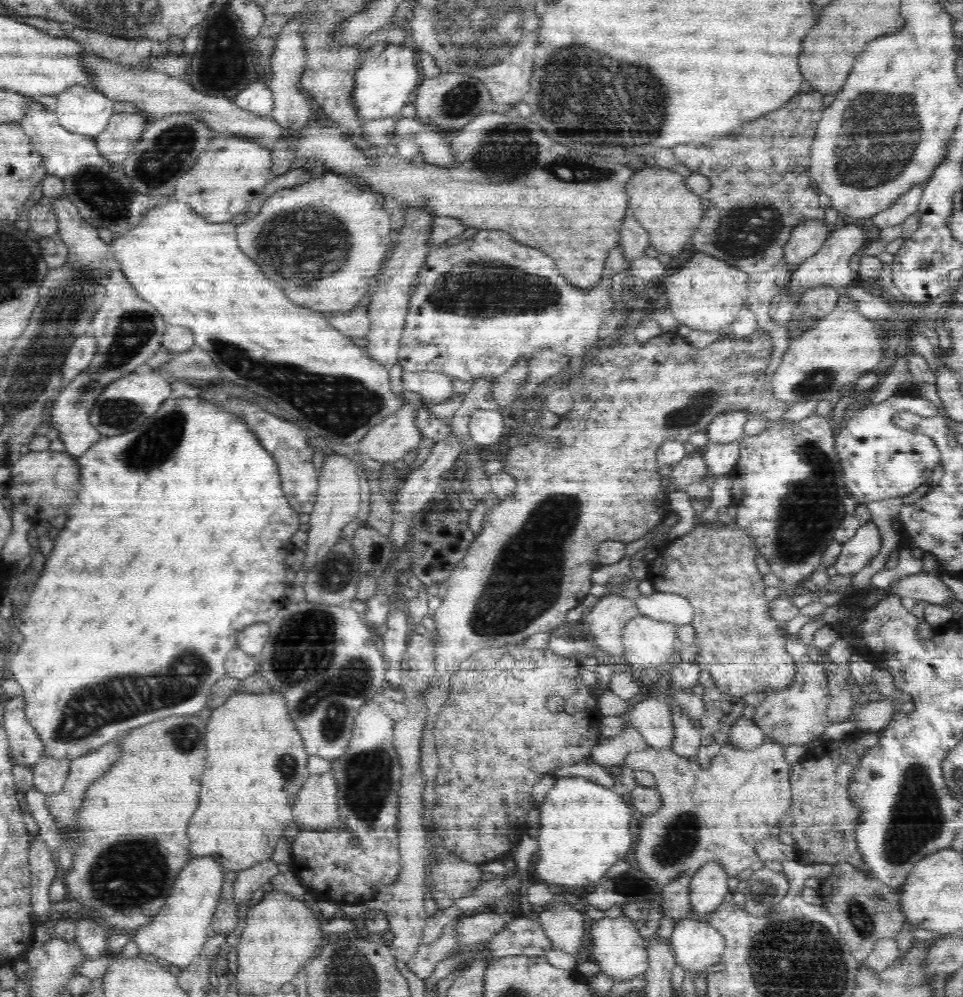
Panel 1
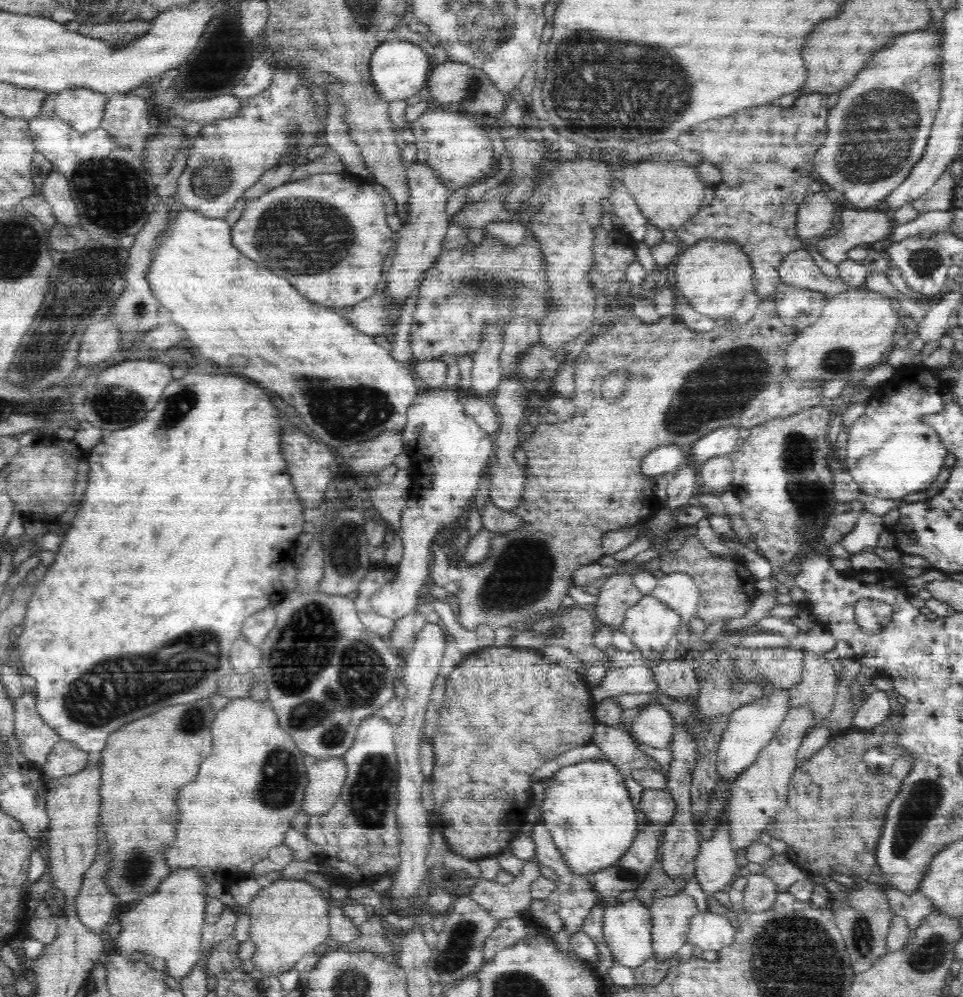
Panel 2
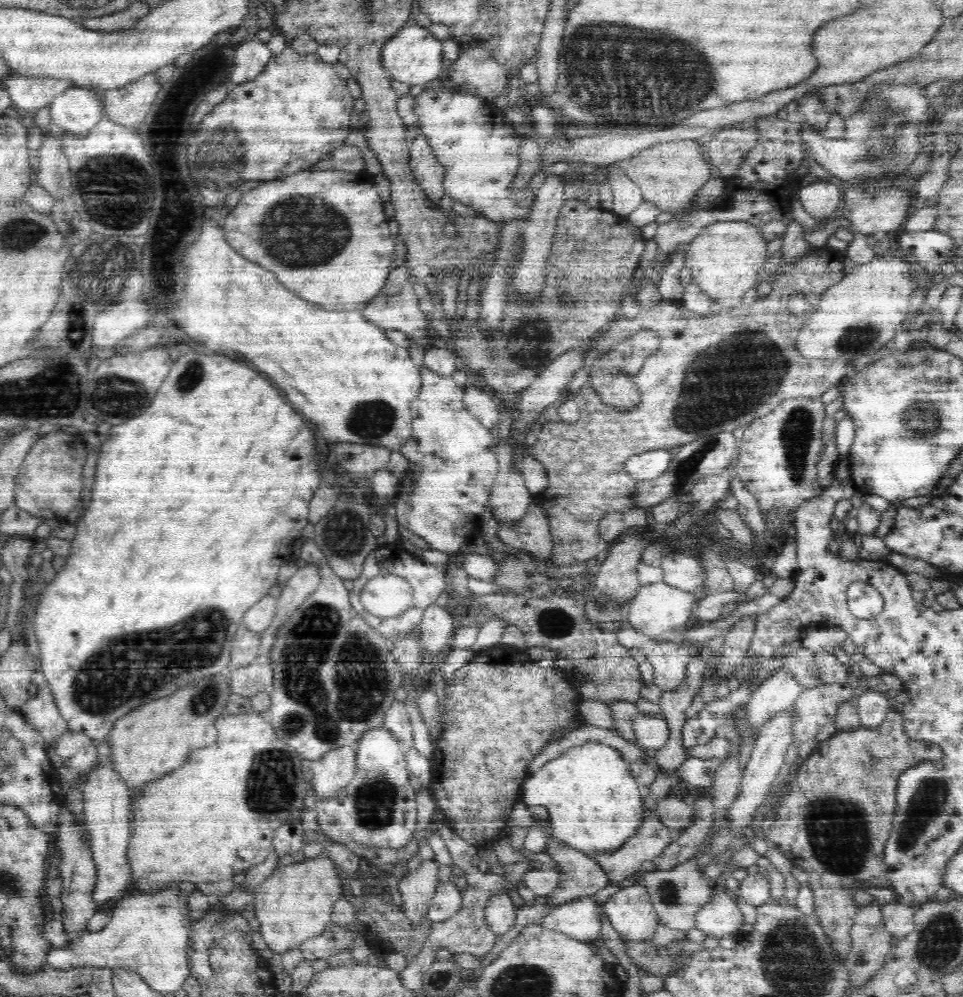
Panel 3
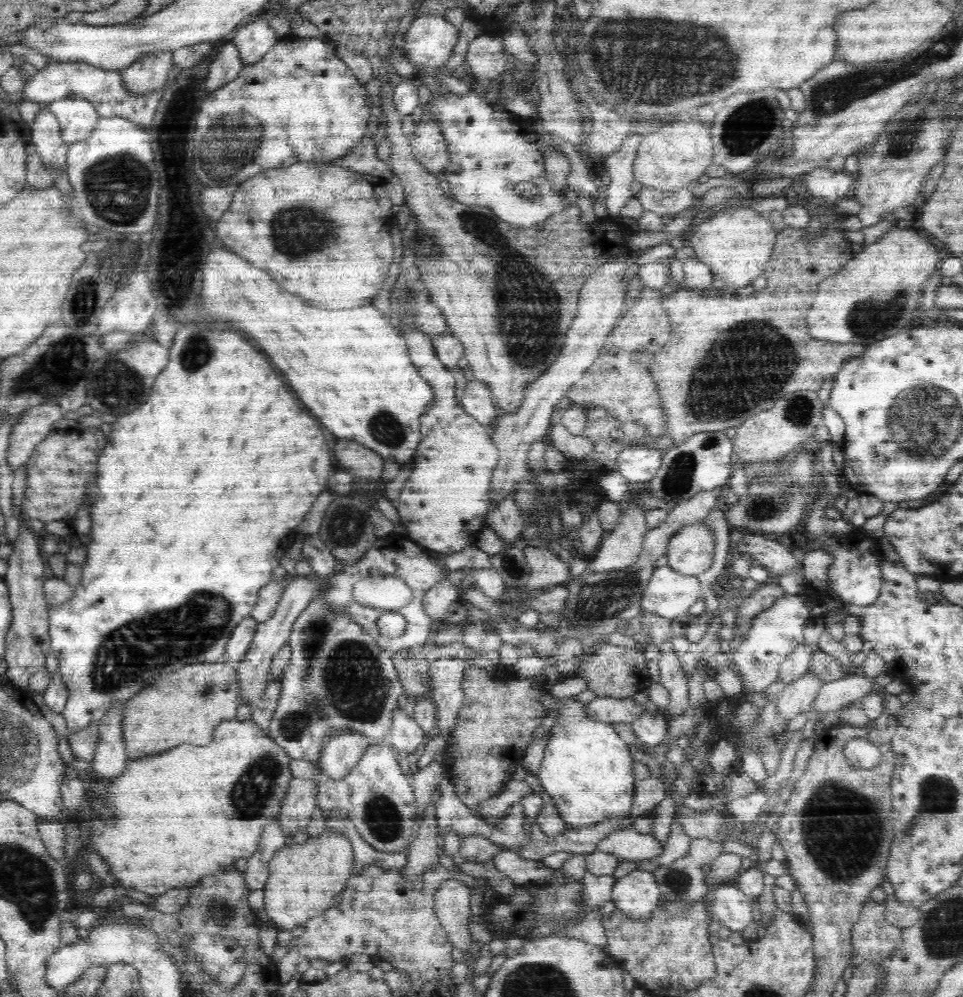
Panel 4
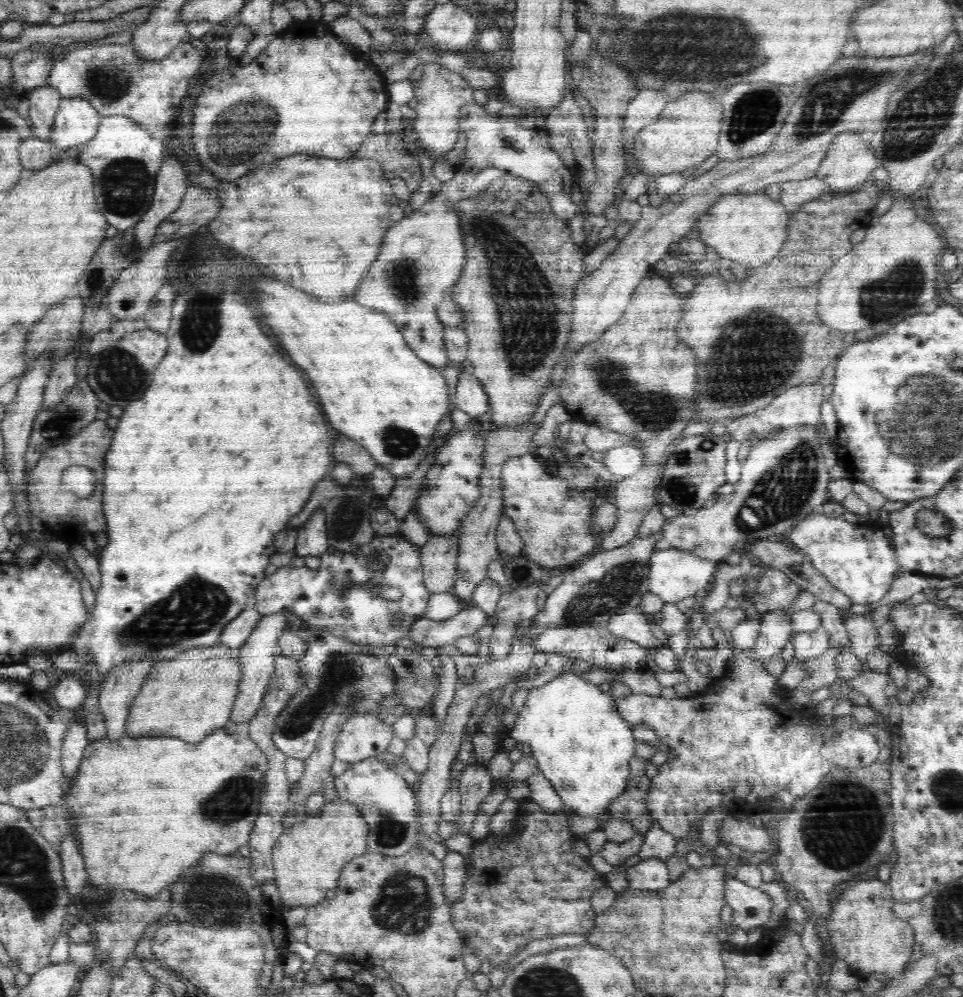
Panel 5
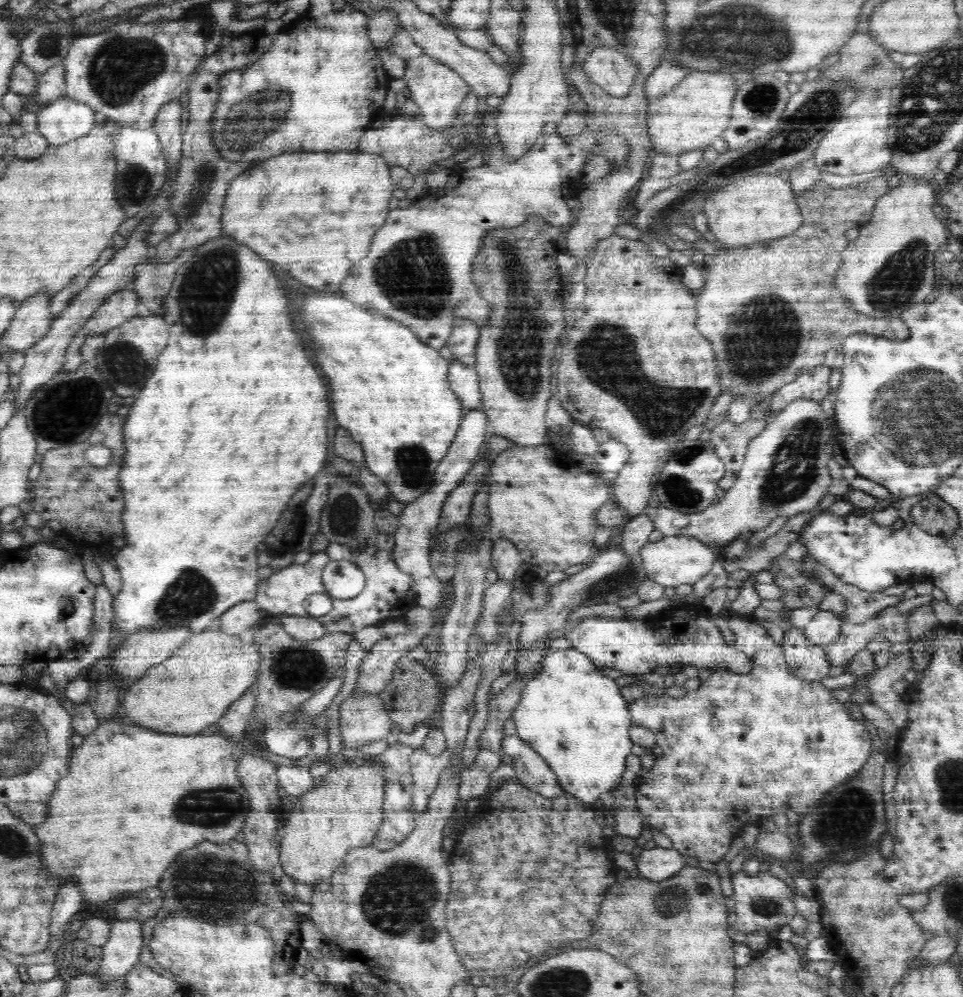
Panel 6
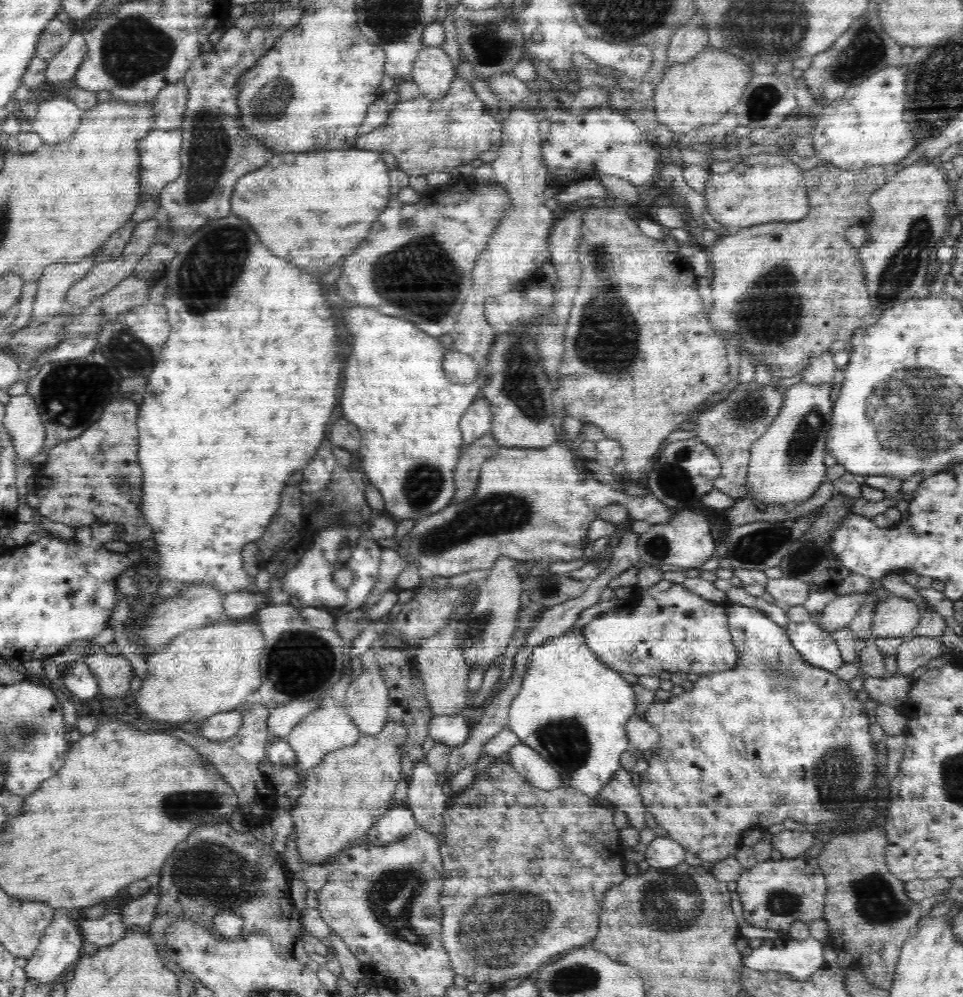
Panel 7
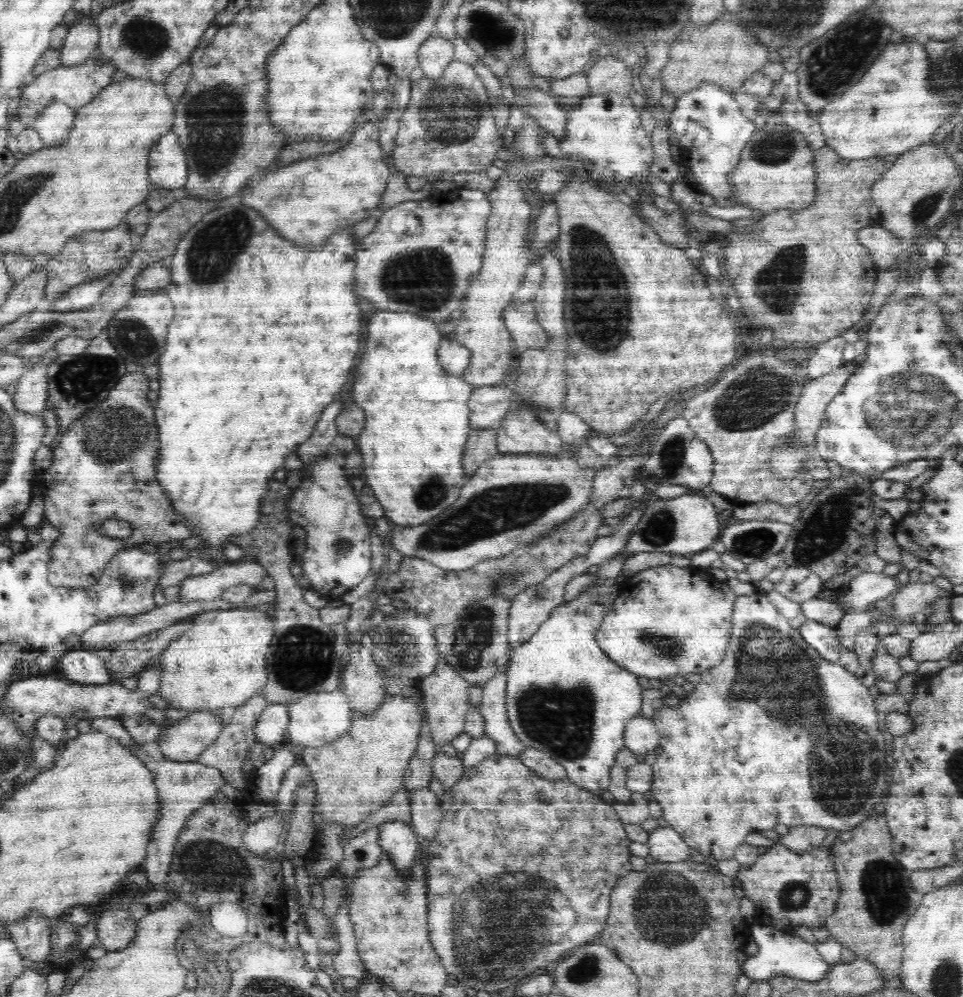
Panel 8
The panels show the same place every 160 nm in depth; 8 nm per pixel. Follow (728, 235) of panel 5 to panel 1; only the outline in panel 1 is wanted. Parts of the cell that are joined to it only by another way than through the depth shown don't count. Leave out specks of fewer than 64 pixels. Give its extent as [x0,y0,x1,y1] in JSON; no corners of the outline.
[663,252,749,330]

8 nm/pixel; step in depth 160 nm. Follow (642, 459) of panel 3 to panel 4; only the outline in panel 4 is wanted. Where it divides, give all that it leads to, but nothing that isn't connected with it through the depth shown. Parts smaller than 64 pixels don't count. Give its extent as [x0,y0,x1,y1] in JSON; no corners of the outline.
[616,446,663,484]

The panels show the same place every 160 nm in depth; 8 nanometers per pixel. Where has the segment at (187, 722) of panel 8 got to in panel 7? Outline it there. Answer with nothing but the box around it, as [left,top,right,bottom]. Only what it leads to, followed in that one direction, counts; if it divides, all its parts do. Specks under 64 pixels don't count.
[194,707,243,741]

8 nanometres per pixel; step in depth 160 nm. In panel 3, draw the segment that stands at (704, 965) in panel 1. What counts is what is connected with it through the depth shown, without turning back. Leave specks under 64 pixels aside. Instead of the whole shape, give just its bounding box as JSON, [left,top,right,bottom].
[695,885,744,938]

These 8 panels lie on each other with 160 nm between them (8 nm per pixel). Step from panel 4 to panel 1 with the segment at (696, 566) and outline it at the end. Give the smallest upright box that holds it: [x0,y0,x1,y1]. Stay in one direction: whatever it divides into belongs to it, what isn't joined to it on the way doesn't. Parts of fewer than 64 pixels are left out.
[636,592,695,626]

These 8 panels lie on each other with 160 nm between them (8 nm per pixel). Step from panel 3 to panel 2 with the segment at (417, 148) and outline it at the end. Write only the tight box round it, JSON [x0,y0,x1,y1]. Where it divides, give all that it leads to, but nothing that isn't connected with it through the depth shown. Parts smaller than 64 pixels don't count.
[385,161,452,306]

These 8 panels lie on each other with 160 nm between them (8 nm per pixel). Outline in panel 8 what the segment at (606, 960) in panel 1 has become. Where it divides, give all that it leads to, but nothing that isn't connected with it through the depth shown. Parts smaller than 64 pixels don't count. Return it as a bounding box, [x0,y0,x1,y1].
[649,826,690,862]

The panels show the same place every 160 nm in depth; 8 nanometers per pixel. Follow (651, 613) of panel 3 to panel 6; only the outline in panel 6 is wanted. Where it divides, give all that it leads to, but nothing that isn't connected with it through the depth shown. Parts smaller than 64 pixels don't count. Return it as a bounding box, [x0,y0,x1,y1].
[638,536,716,588]

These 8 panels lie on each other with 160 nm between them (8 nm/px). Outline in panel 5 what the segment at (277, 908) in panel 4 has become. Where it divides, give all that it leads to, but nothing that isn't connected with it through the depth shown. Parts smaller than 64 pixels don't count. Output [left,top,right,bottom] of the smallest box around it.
[272,798,368,910]

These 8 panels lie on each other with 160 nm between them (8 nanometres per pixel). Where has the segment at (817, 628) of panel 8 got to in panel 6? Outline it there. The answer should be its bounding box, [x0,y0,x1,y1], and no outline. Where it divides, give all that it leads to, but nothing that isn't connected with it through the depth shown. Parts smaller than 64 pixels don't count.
[782,628,832,682]

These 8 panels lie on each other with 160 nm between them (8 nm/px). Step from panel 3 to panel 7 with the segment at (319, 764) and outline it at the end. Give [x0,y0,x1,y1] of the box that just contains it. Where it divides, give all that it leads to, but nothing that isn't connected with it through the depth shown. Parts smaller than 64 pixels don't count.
[343,649,389,736]

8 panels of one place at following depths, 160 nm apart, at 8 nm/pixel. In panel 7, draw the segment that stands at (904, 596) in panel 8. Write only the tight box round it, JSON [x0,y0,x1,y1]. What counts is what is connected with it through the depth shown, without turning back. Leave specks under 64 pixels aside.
[870,593,920,638]

